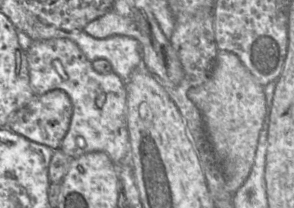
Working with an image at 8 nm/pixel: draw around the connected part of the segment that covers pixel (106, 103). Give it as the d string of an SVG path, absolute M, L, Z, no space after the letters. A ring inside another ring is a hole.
M66 38L32 40L26 50L29 80L31 89L36 96L51 90L60 89L68 94L73 105L73 114L69 129L58 150L72 158L86 153L101 151L108 154L116 164L128 162L130 165L130 139L126 119L127 89L126 83L116 73L98 73L92 63L85 57L80 48Z

